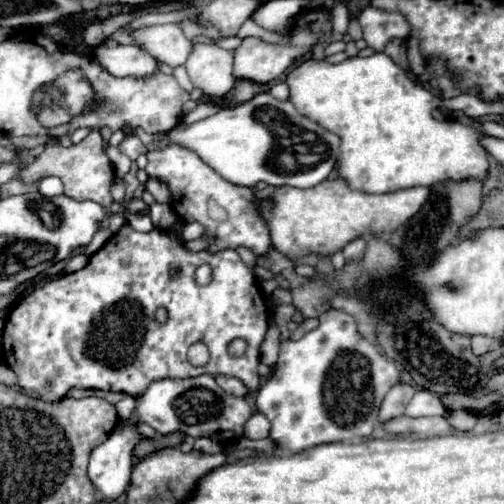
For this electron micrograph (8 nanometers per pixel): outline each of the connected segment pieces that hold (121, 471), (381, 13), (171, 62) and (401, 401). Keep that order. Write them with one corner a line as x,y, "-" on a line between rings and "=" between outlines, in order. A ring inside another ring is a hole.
126,422
126,426
118,432
112,432
106,442
96,446
90,454
88,478
96,488
98,500
116,500
120,498
130,484
132,470
132,450
140,434
134,428
134,422
=
368,6
362,10
358,18
362,24
364,40
376,52
382,52
390,38
406,38
410,34
410,24
400,12
386,12
386,10
-
392,22
394,22
394,32
392,32
=
158,24
158,26
144,26
144,28
128,28
128,26
124,26
124,30
128,30
132,40
138,46
144,46
144,50
148,54
152,54
158,62
164,62
164,64
168,64
172,68
182,66
186,62
188,54
192,52
192,42
188,38
184,38
178,24
=
398,382
396,386
392,386
392,390
386,394
382,406
380,406
380,420
390,420
396,416
404,414
406,404
412,400
416,388
404,382

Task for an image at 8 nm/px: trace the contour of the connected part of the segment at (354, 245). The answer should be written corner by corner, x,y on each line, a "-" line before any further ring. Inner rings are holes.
354,238
352,242
348,242
344,246
344,258
362,258
364,256
364,246
366,246
366,238

